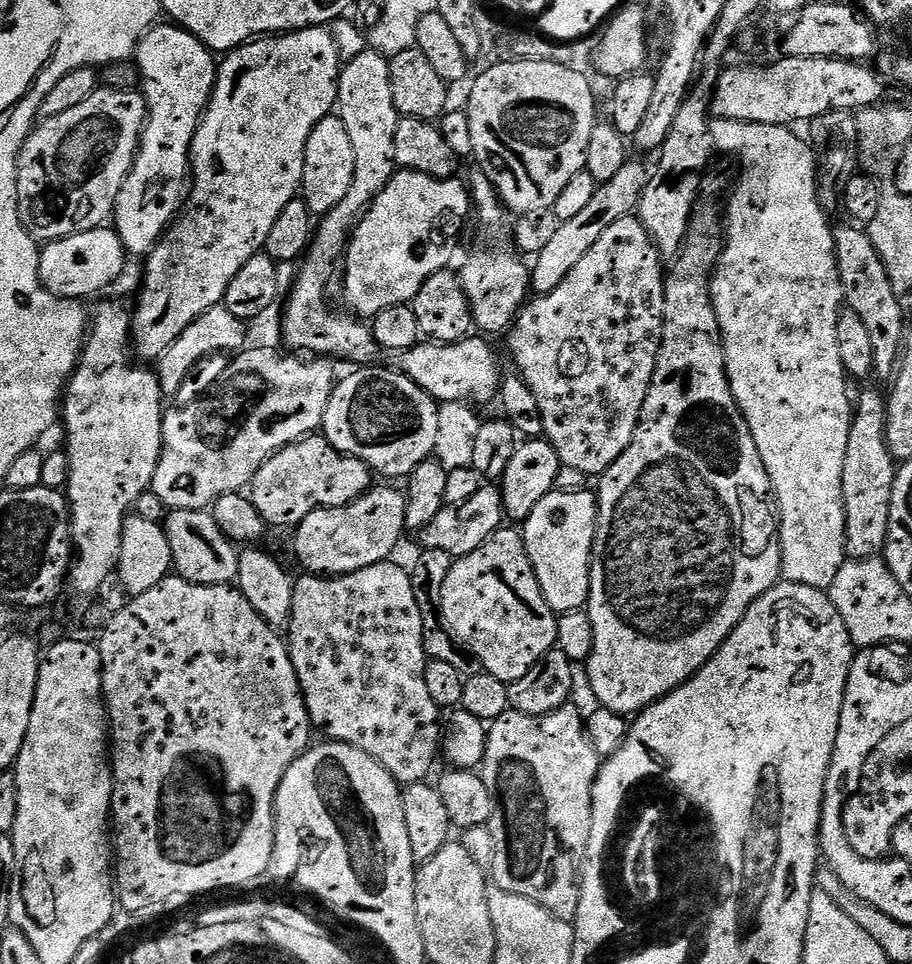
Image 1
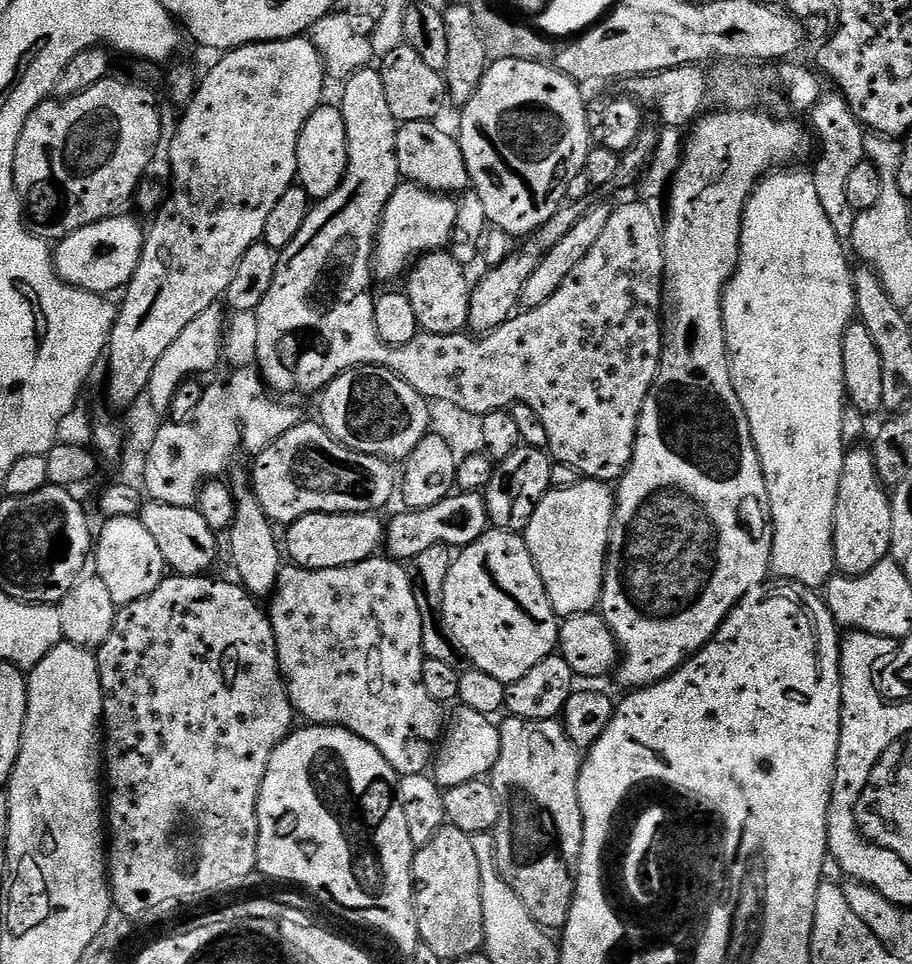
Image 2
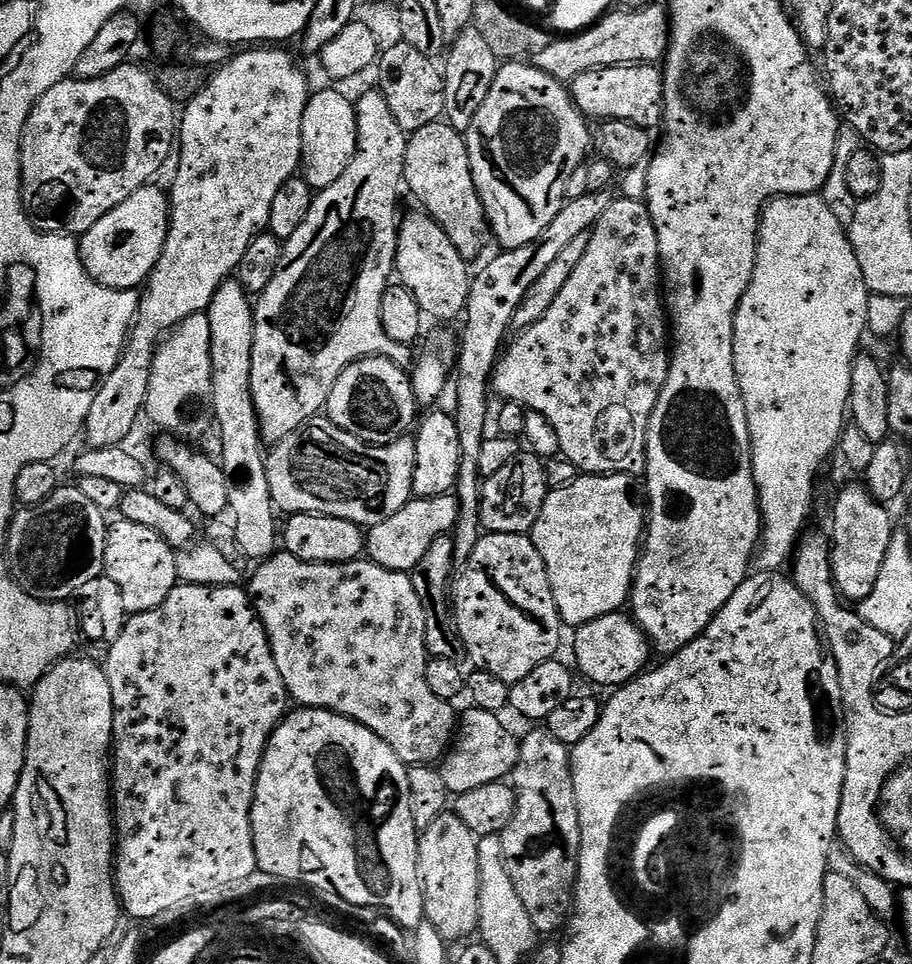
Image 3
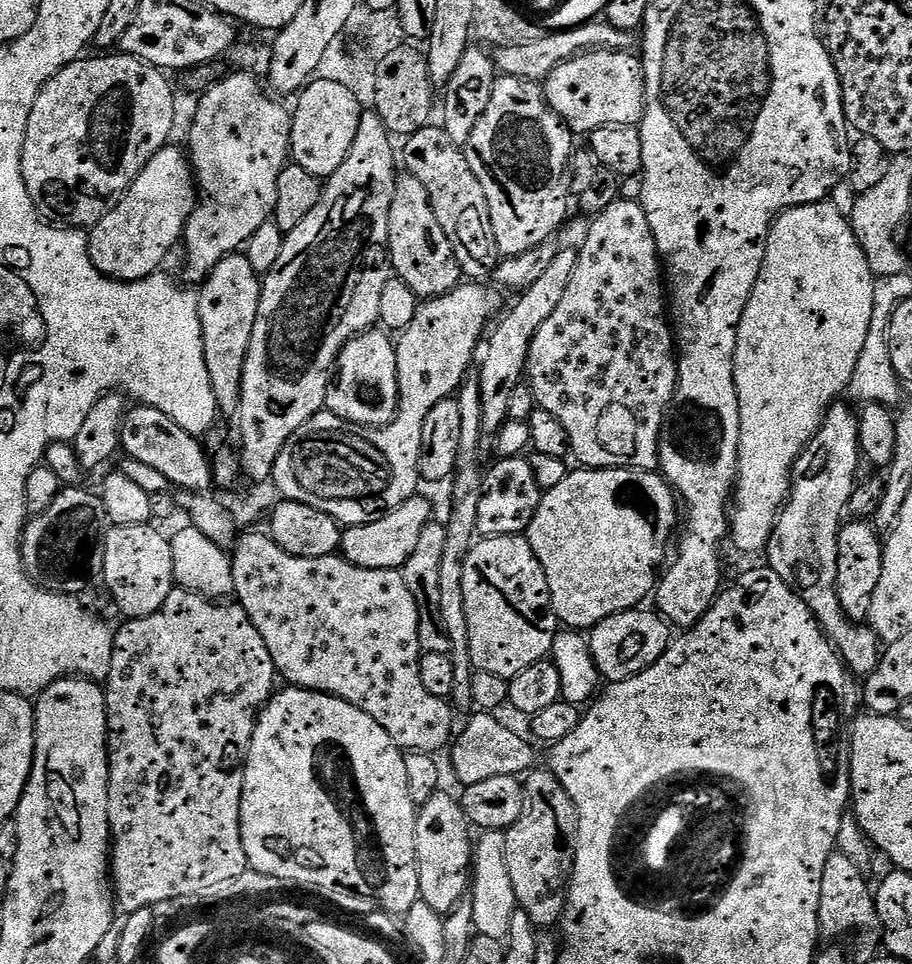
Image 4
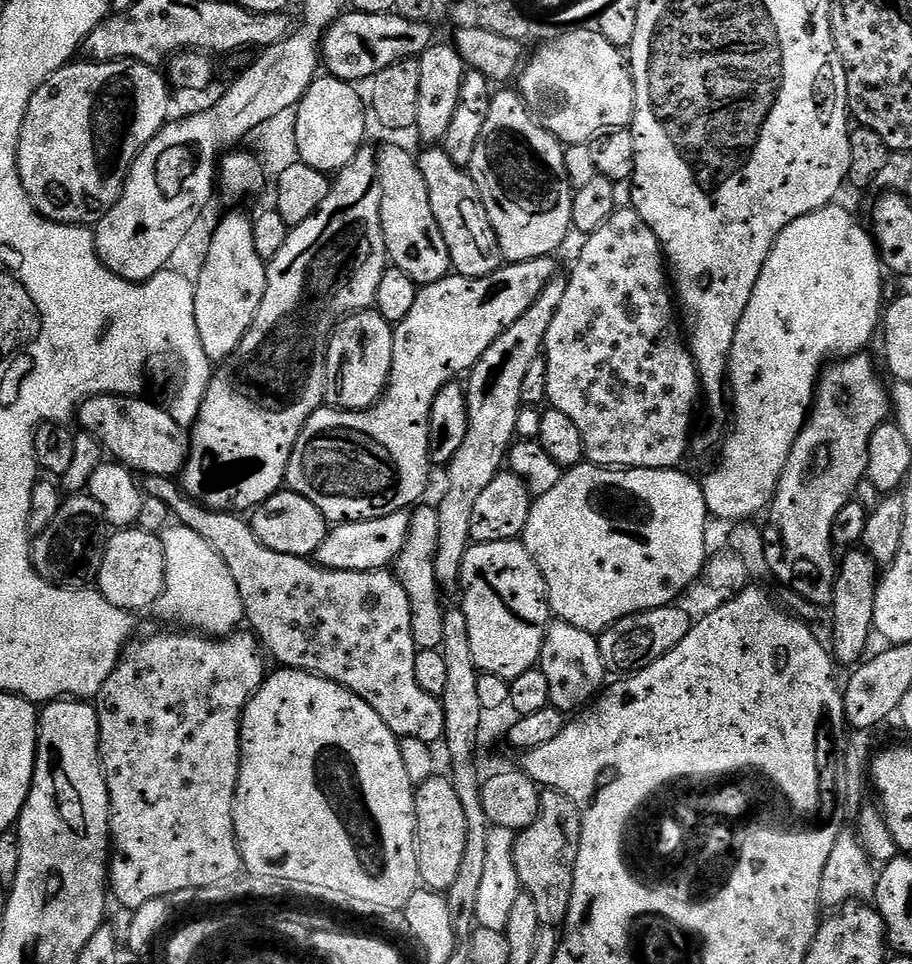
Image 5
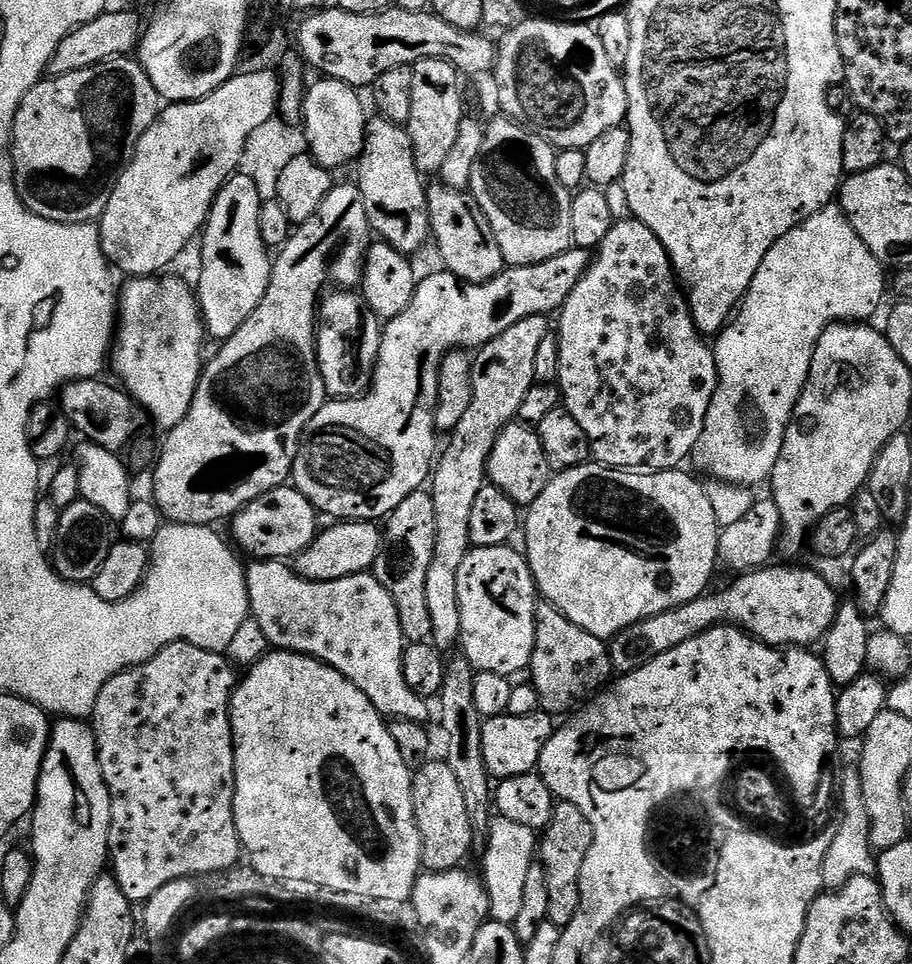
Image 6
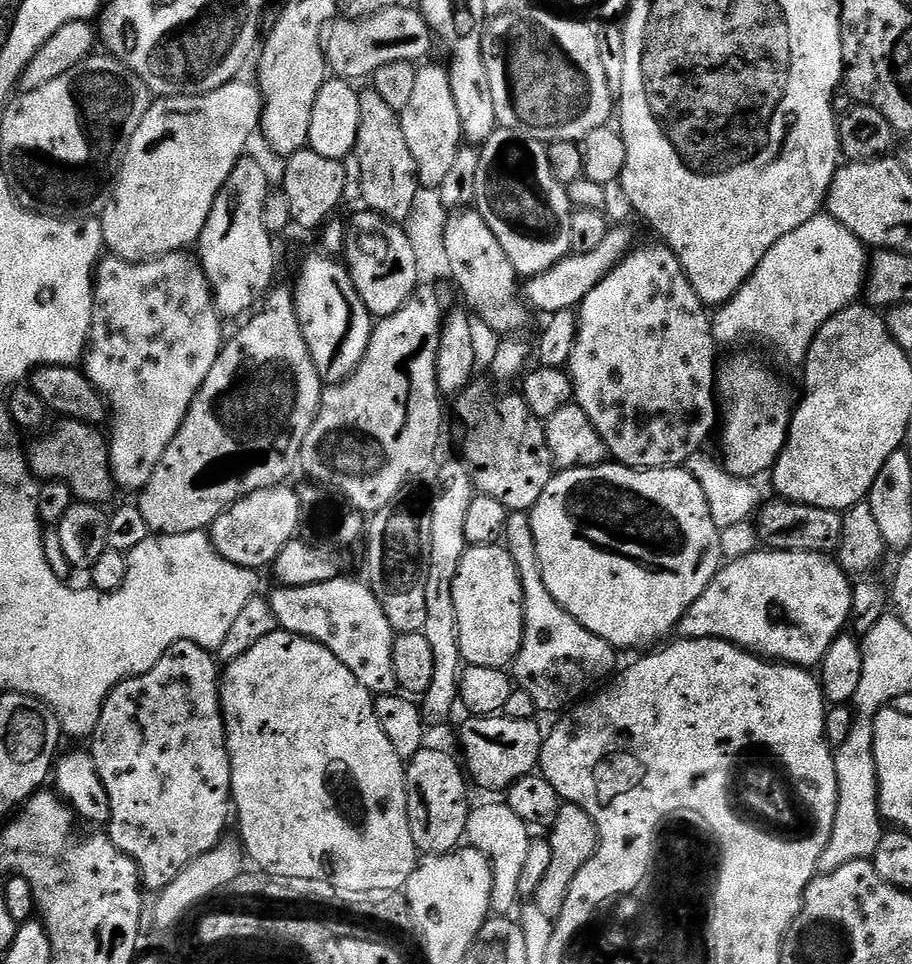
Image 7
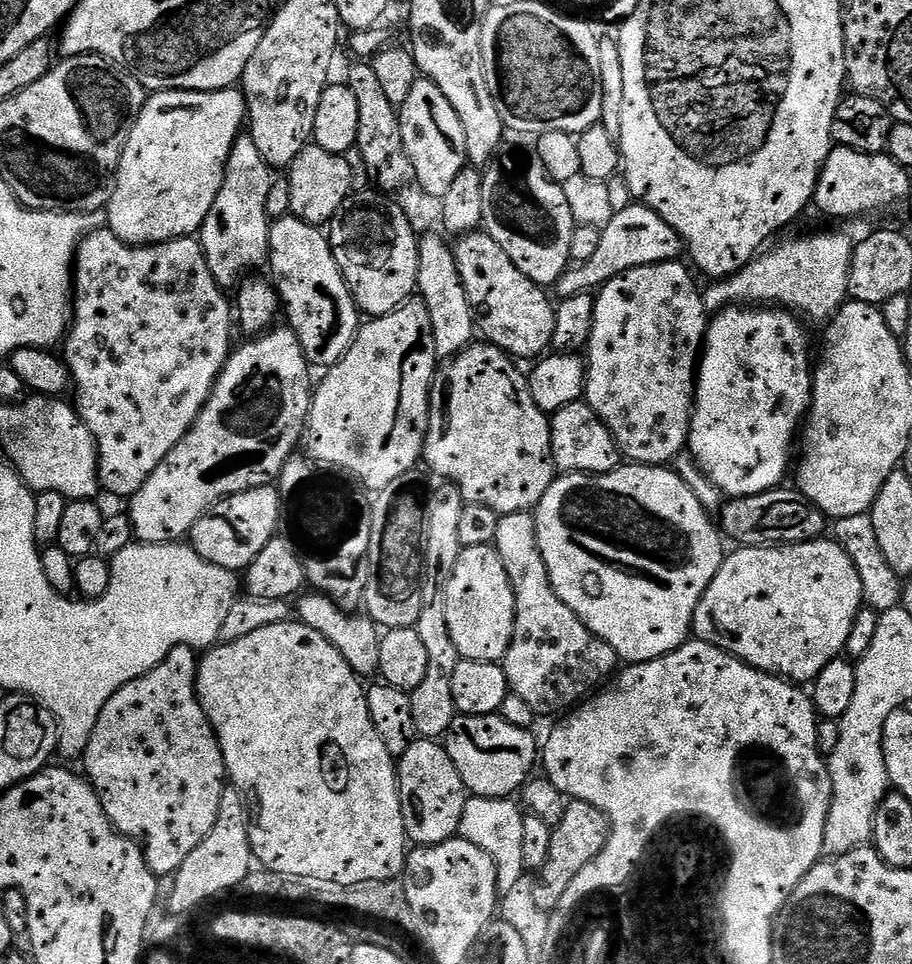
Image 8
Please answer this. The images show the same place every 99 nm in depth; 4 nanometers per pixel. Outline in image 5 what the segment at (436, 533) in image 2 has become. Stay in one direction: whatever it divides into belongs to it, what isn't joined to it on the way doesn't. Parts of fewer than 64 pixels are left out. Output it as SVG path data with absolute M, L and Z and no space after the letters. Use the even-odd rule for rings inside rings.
M402 511L390 514L386 518L349 520L347 524L335 525L317 550L315 559L323 568L334 570L378 572L387 569L406 542L408 518L409 513Z

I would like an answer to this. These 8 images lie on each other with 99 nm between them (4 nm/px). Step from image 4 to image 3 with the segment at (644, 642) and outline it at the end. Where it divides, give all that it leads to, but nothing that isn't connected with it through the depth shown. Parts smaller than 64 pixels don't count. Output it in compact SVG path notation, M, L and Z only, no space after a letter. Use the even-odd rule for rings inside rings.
M623 611L611 612L602 618L594 618L594 622L586 622L575 629L576 632L576 664L580 667L579 675L601 684L607 690L615 690L649 667L648 652L650 641L644 629Z

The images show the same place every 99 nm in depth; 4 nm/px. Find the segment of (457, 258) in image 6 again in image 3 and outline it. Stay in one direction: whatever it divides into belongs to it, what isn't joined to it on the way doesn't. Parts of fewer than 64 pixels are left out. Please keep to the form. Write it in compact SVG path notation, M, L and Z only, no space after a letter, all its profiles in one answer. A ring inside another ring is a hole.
M437 122L430 126L422 126L422 130L411 133L406 146L406 158L404 159L404 184L416 195L416 200L421 209L427 212L433 220L438 221L442 230L454 242L458 254L469 262L475 261L475 256L480 256L490 244L490 229L488 227L488 215L484 212L484 203L476 189L474 174L470 170L470 154L468 153L467 139L454 130L447 122Z

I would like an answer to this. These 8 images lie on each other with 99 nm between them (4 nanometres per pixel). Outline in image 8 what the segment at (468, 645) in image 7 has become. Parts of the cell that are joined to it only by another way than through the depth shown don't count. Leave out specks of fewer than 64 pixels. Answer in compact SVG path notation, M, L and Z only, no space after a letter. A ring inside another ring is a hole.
M492 544L461 548L452 573L443 581L446 626L457 657L500 664L508 653L514 634L516 603L506 566Z

